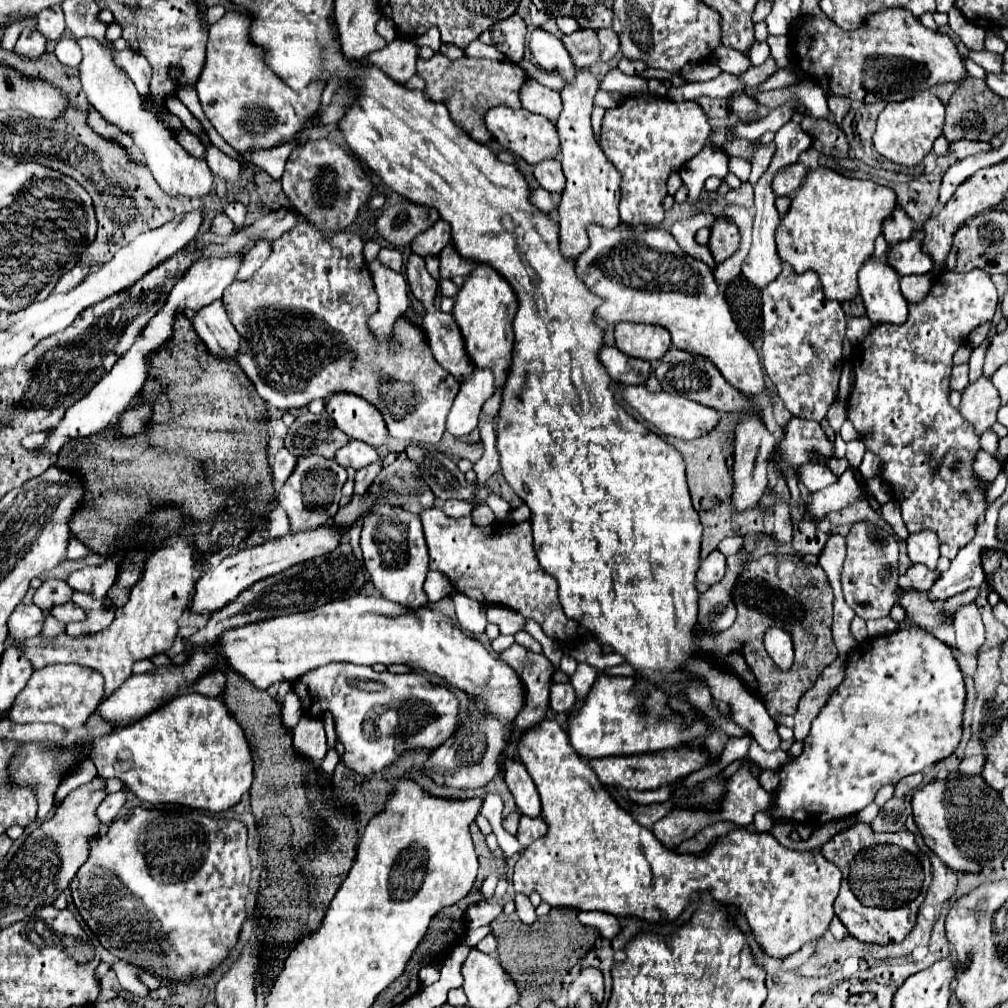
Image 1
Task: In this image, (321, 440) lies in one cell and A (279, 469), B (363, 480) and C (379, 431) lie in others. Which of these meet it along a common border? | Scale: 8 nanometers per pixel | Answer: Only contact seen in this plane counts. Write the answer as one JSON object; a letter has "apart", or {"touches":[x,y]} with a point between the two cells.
{"A":{"touches":[290,452]},"B":"apart","C":{"touches":[337,426]}}

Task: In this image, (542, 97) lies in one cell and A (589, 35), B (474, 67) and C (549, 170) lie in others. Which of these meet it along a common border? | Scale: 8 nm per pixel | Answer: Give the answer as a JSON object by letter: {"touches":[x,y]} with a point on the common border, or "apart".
{"A":"apart","B":{"touches":[519,91]},"C":"apart"}

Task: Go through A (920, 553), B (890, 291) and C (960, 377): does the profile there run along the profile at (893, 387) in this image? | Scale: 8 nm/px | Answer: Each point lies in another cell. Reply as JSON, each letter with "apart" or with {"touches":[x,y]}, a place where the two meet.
{"A":{"touches":[934,533]},"B":{"touches":[896,324]},"C":{"touches":[950,378]}}

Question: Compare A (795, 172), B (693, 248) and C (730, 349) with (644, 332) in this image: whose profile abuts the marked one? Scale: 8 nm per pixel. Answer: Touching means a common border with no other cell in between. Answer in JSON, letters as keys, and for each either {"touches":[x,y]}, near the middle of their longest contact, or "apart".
{"A":"apart","B":"apart","C":{"touches":[648,323]}}

